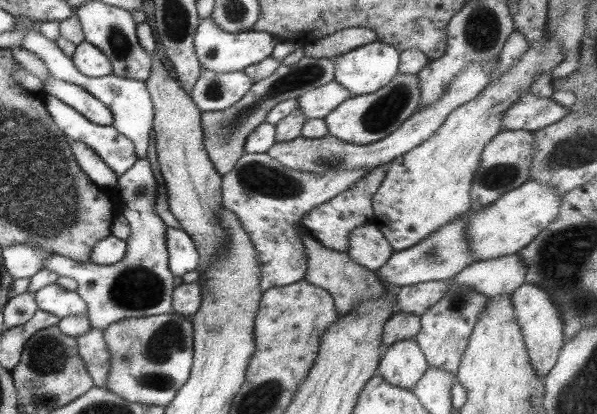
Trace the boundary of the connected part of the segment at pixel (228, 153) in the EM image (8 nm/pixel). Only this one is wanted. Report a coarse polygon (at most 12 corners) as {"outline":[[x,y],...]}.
{"outline":[[334,62],[279,64],[234,104],[201,112],[203,146],[221,177],[268,111],[334,79]]}

